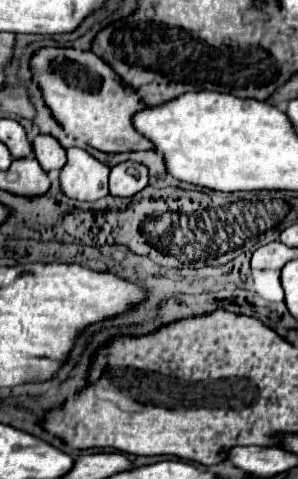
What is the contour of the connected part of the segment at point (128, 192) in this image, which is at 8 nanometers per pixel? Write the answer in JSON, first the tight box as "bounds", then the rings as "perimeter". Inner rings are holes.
{"bounds":[110,161,148,197],"perimeter":[[[124,161],[124,163],[116,165],[110,173],[110,195],[114,195],[114,197],[132,197],[138,191],[142,191],[146,185],[148,185],[148,167],[146,165],[138,165],[134,161]],[[130,167],[138,167],[140,179],[136,179],[128,173]]]}

